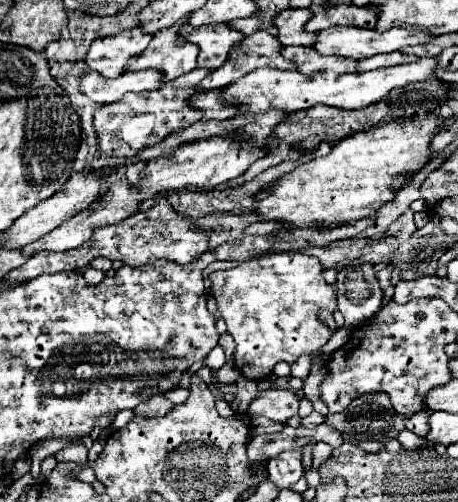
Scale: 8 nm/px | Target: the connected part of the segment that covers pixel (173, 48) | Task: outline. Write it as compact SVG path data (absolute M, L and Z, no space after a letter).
M181 20L179 24L175 24L171 28L159 30L151 38L151 44L139 56L133 56L127 62L125 70L153 68L163 74L163 82L169 82L181 74L195 70L199 48L195 48L195 44L177 44L177 38L179 38L177 28L183 22L185 20Z

